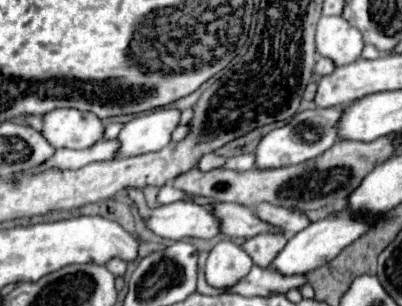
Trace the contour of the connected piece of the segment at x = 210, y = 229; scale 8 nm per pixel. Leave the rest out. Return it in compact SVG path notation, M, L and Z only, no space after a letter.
M180 200L158 208L140 208L148 228L168 240L180 238L214 238L220 234L220 220L214 214L212 204L196 204L192 200Z

